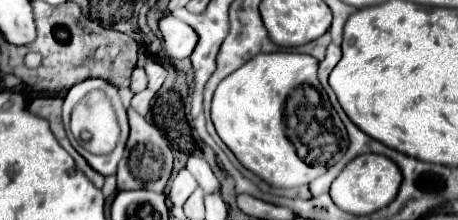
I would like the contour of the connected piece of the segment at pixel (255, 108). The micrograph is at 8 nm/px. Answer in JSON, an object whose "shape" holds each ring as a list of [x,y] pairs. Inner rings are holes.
{"shape":[[[262,53],[258,57],[252,57],[246,65],[236,69],[230,77],[222,79],[218,89],[214,91],[212,99],[212,123],[220,135],[220,139],[232,149],[232,153],[242,161],[246,169],[256,173],[260,179],[264,179],[272,187],[300,187],[308,185],[312,179],[326,173],[324,165],[306,165],[298,155],[294,145],[286,137],[286,123],[284,123],[284,103],[290,91],[294,91],[300,85],[320,85],[318,77],[318,59],[312,55],[300,55],[300,53]]]}

